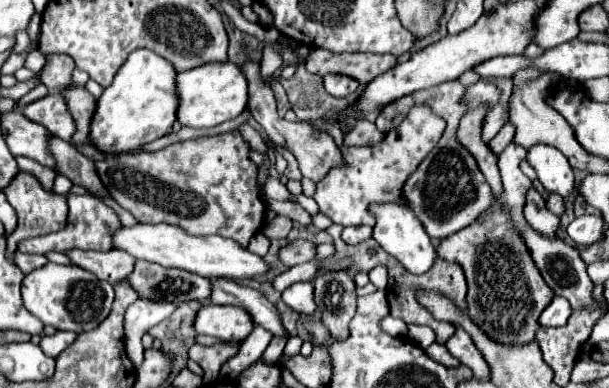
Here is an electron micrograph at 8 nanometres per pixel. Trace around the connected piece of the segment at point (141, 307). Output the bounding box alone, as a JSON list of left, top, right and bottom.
[124,299,176,367]

